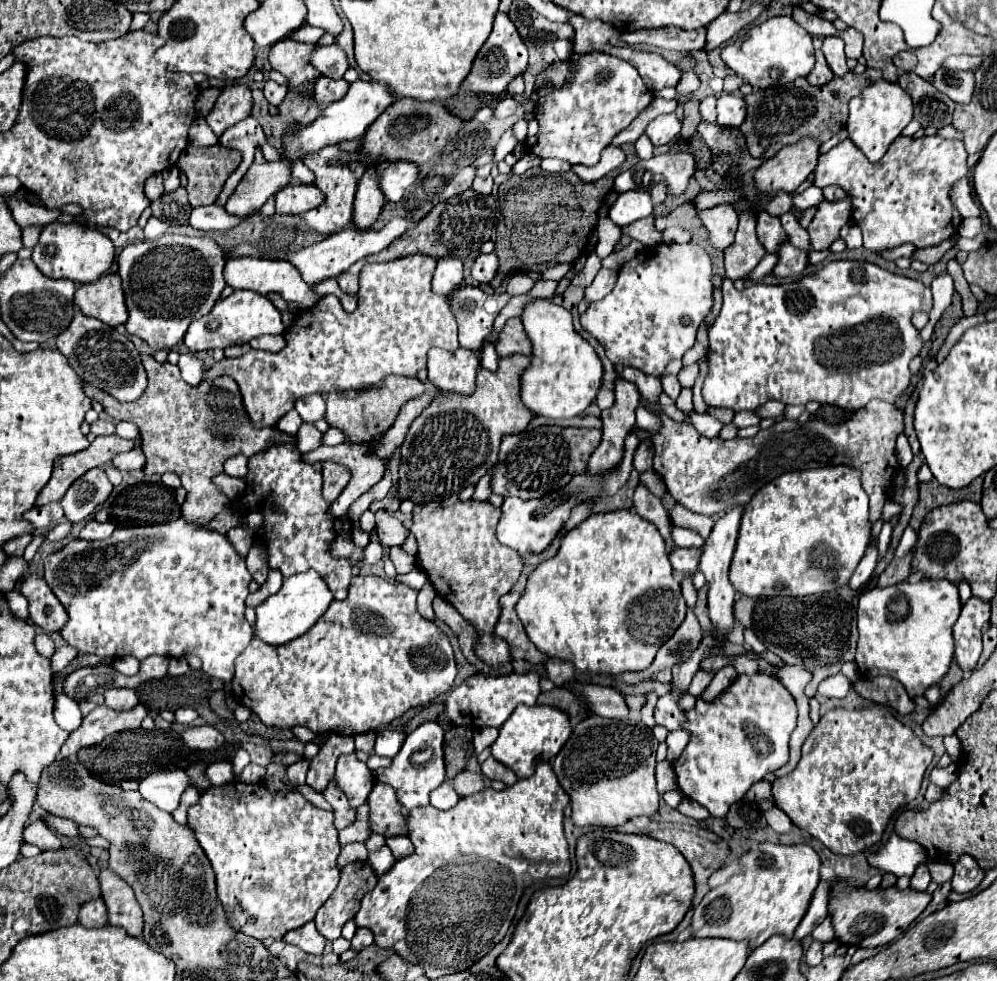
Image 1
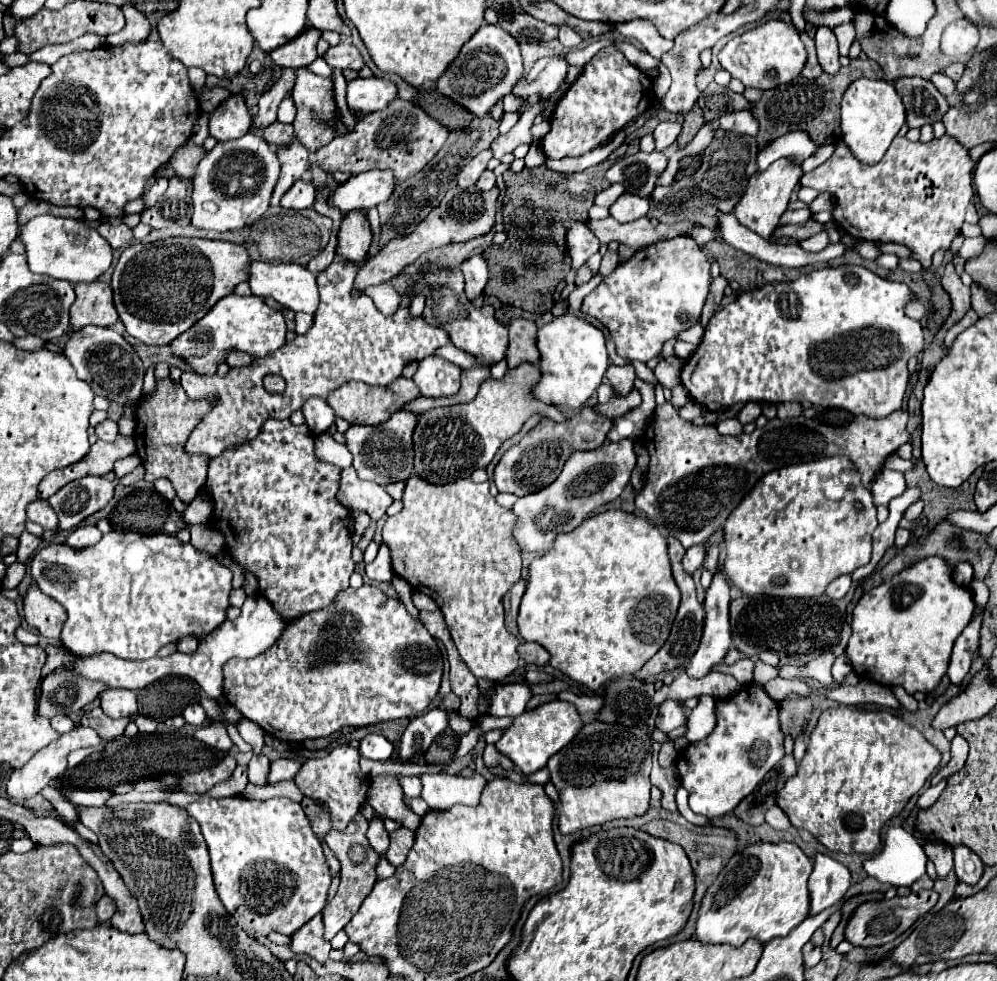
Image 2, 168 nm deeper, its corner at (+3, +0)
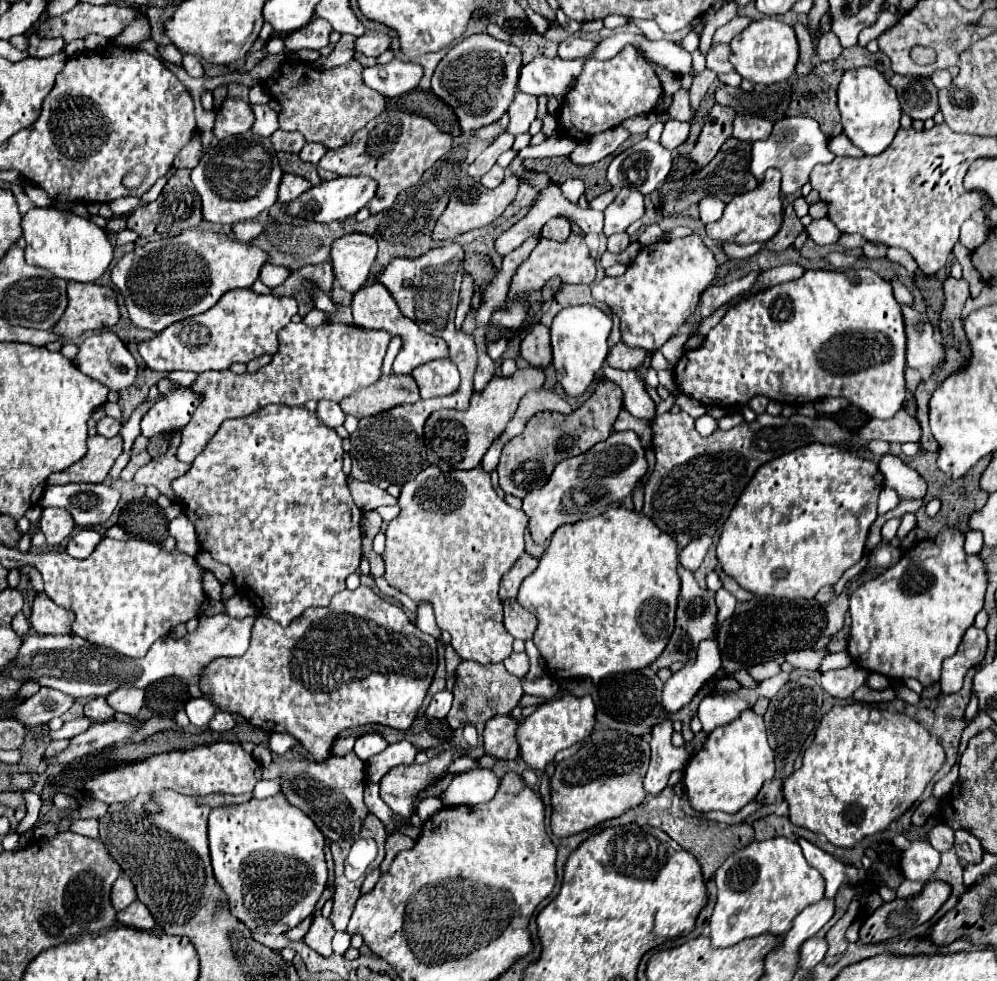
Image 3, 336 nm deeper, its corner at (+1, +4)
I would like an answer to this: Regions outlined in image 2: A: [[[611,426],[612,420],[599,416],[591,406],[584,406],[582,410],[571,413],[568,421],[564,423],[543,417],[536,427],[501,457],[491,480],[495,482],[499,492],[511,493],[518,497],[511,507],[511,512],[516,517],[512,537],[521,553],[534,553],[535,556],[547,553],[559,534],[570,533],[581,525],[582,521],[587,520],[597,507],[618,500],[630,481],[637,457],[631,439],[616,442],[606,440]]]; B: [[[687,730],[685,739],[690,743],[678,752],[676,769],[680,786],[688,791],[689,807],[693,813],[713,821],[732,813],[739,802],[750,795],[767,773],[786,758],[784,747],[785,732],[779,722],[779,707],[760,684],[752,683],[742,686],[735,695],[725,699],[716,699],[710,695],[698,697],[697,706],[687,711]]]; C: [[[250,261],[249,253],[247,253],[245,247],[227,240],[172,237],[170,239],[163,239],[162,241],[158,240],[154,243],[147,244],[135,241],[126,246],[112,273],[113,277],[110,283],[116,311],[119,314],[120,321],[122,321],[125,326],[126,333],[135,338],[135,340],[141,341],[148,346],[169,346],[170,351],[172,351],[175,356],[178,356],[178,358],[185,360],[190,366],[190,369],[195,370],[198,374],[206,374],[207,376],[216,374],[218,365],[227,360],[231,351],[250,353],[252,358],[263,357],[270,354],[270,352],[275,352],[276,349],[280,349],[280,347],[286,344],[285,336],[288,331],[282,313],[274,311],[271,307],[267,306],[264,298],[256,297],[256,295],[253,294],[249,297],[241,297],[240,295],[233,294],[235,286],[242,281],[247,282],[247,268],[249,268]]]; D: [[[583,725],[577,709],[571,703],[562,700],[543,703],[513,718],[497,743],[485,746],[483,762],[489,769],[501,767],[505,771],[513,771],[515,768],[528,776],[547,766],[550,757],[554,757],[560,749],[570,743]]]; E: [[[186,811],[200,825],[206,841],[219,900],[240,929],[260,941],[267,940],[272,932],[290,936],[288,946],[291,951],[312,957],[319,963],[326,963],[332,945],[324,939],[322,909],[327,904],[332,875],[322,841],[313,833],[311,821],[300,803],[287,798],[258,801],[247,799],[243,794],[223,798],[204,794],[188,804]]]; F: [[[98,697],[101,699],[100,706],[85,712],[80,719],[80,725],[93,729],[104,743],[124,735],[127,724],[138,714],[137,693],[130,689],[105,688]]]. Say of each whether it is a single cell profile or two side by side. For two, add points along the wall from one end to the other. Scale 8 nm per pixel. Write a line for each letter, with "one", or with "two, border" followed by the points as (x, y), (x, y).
A: two, border (606, 441), (591, 450), (576, 451), (548, 485), (518, 498)
B: two, border (716, 700), (714, 707), (715, 724), (712, 731), (702, 739), (690, 743)
C: two, border (232, 294), (223, 296), (204, 316), (167, 345)
D: two, border (495, 744), (505, 755), (514, 767)
E: two, border (321, 914), (315, 914), (290, 936)
F: two, border (100, 706), (107, 715), (113, 718), (122, 716), (132, 718)

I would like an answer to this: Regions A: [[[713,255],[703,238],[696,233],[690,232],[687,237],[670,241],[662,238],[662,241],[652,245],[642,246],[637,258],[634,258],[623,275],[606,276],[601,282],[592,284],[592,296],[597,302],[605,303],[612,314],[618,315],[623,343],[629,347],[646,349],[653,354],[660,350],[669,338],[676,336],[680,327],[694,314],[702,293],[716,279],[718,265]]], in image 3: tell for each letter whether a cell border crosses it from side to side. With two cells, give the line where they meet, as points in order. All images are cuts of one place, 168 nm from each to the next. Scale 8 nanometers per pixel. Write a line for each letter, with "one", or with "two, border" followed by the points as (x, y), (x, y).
A: one

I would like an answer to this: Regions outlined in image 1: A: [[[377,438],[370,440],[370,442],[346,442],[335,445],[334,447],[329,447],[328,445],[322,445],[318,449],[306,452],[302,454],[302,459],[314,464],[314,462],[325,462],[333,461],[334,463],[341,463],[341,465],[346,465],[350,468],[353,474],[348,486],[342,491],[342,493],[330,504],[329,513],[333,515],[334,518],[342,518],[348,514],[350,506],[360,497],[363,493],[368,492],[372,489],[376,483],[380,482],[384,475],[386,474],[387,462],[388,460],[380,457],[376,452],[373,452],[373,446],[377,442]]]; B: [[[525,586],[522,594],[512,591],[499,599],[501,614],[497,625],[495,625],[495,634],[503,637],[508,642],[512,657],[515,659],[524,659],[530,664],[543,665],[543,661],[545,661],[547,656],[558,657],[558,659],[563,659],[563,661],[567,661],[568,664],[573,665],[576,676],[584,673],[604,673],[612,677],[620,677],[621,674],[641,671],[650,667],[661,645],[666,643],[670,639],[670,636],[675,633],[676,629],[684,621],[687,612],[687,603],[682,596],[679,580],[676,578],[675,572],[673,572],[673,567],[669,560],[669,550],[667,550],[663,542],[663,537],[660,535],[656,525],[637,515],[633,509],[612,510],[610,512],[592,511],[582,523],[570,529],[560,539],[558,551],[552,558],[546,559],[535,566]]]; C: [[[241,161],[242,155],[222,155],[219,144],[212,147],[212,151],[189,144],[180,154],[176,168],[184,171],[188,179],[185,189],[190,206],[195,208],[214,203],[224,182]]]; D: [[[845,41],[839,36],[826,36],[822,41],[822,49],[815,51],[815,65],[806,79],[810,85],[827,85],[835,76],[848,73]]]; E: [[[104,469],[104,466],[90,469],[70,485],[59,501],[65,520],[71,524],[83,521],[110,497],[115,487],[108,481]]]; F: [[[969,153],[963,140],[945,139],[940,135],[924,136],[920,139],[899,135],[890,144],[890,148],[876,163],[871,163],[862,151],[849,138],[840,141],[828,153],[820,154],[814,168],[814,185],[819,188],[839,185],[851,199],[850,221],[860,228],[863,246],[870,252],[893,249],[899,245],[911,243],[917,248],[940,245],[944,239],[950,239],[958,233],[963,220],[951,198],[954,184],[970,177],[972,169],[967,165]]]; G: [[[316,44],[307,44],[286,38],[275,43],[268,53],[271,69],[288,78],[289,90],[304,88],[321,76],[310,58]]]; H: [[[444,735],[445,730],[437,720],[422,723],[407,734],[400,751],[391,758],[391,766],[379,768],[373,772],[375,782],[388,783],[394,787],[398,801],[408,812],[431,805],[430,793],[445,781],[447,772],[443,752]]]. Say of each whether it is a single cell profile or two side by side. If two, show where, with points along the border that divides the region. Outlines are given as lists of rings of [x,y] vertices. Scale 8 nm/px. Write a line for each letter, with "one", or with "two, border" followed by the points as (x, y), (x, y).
A: one
B: two, border (521, 594), (515, 604), (519, 621), (528, 639), (546, 656)
C: one
D: two, border (820, 50), (823, 52), (827, 66), (834, 76)
E: one
F: one
G: one
H: one

